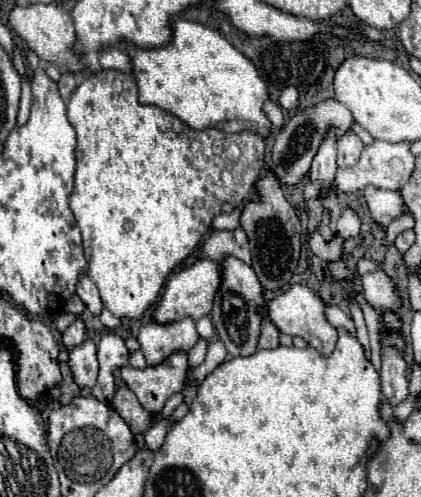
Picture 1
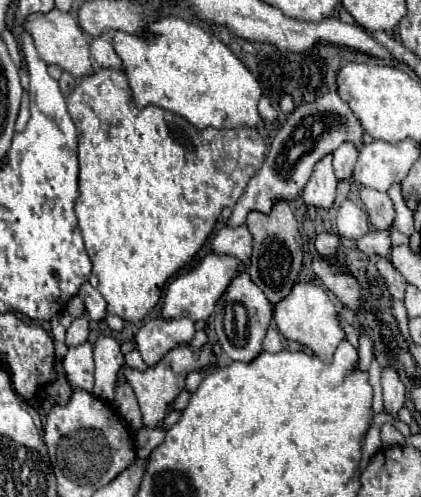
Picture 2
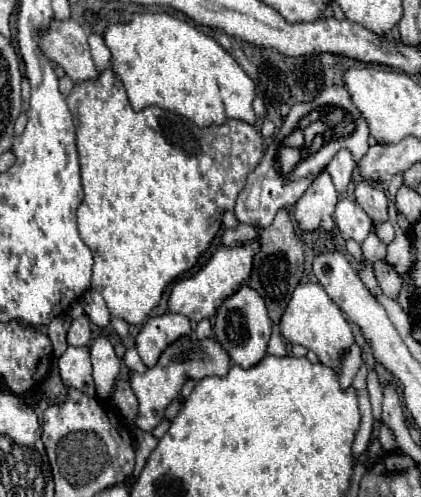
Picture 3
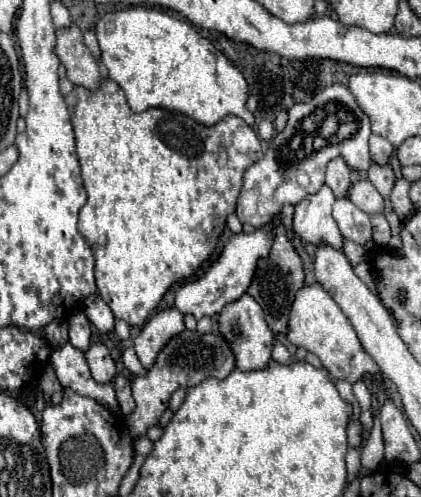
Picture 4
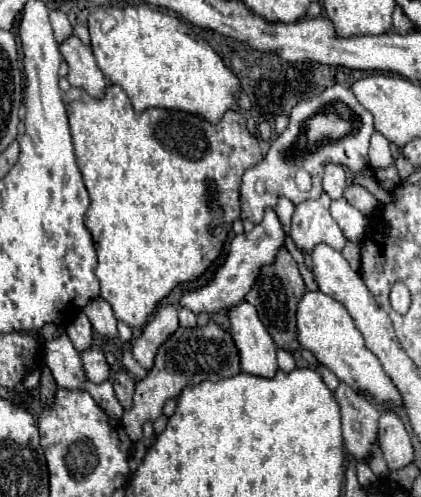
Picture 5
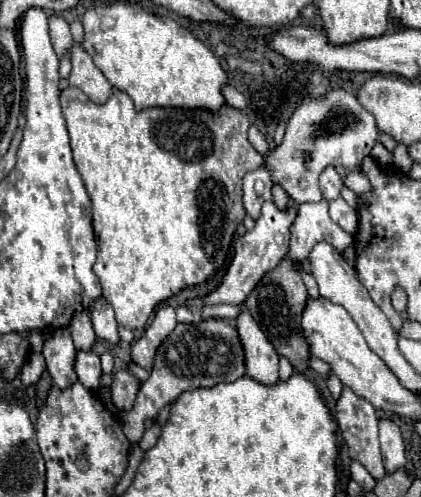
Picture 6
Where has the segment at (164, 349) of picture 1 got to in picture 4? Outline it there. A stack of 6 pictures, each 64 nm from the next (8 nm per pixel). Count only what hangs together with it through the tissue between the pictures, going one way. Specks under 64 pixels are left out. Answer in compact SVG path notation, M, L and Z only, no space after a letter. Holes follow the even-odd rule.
M166 308L160 310L158 314L154 314L146 326L142 328L142 332L138 334L136 342L134 342L134 350L138 360L142 362L142 366L146 370L152 368L160 348L176 334L184 330L184 322L182 322L182 312L178 308Z

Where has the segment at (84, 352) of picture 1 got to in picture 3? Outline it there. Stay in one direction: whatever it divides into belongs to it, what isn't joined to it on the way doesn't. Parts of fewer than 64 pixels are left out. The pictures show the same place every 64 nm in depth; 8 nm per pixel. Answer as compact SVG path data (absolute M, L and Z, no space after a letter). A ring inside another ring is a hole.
M68 346L58 358L60 378L68 388L76 388L88 396L96 396L96 384L92 380L92 366L88 348Z

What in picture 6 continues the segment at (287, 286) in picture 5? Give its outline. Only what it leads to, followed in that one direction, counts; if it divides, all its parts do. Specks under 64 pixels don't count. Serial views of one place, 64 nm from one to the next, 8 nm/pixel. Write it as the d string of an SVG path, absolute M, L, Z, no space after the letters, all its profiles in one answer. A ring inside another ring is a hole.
M284 258L278 268L268 272L244 302L244 306L252 312L256 324L260 324L260 330L268 336L270 344L276 348L278 356L288 358L294 370L300 374L306 374L310 368L308 340L304 340L304 332L300 332L300 312L304 312L306 302L308 302L306 286L300 274L292 268L290 258Z

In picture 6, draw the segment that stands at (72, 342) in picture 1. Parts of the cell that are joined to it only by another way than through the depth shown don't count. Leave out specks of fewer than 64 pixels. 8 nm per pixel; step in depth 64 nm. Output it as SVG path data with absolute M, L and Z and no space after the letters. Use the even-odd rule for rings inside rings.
M78 312L72 318L68 330L70 330L72 340L74 340L74 346L78 350L90 350L92 344L96 342L96 334L94 334L94 328L92 328L92 322L90 322L88 312Z

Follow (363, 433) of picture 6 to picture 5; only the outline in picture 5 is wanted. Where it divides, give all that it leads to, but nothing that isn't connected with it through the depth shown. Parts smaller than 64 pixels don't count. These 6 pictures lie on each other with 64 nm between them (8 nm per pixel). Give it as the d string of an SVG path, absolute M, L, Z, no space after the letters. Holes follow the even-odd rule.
M340 382L338 390L336 390L336 400L340 404L340 416L342 416L342 436L344 436L344 446L348 450L348 454L352 454L356 460L362 460L370 466L370 470L382 480L388 476L388 466L382 458L382 452L378 448L376 436L378 436L378 410L374 408L374 404L366 398L356 394L348 384Z

